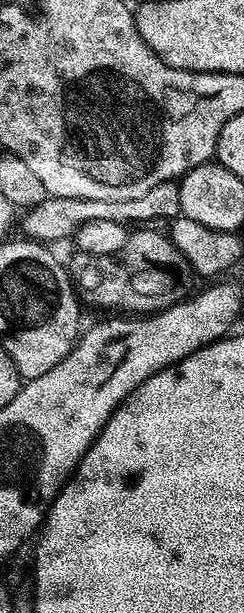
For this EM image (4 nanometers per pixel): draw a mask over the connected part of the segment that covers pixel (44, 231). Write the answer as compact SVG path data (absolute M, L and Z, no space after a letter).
M175 181L163 182L158 188L152 188L146 196L138 196L138 200L114 200L113 202L86 200L85 198L53 198L49 196L36 207L29 209L23 216L25 218L21 222L19 219L18 226L24 229L23 237L25 239L41 244L53 244L52 242L60 242L63 238L71 239L84 224L90 224L98 220L114 220L125 224L160 224L156 222L165 221L164 223L167 223L173 218L179 218L181 217L180 188Z

